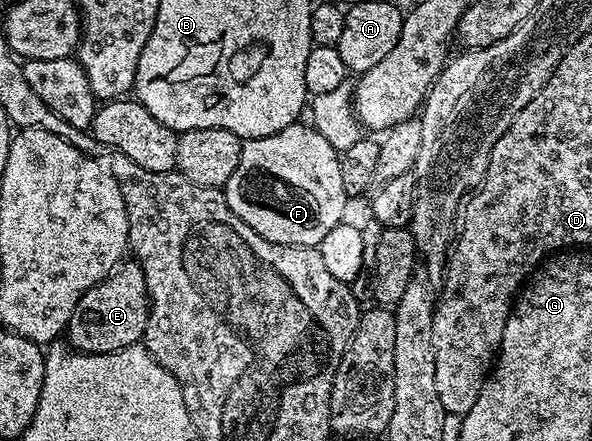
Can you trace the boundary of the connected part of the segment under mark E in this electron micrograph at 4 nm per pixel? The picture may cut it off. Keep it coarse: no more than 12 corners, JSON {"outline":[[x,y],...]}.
{"outline":[[124,260],[76,301],[66,342],[112,354],[146,332],[146,276]]}

